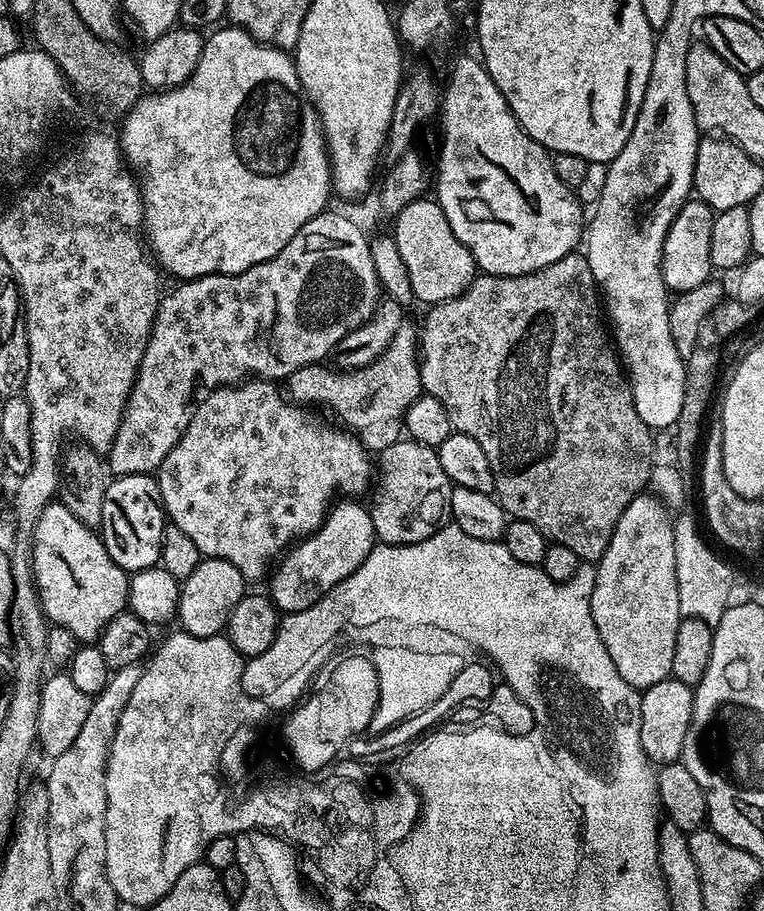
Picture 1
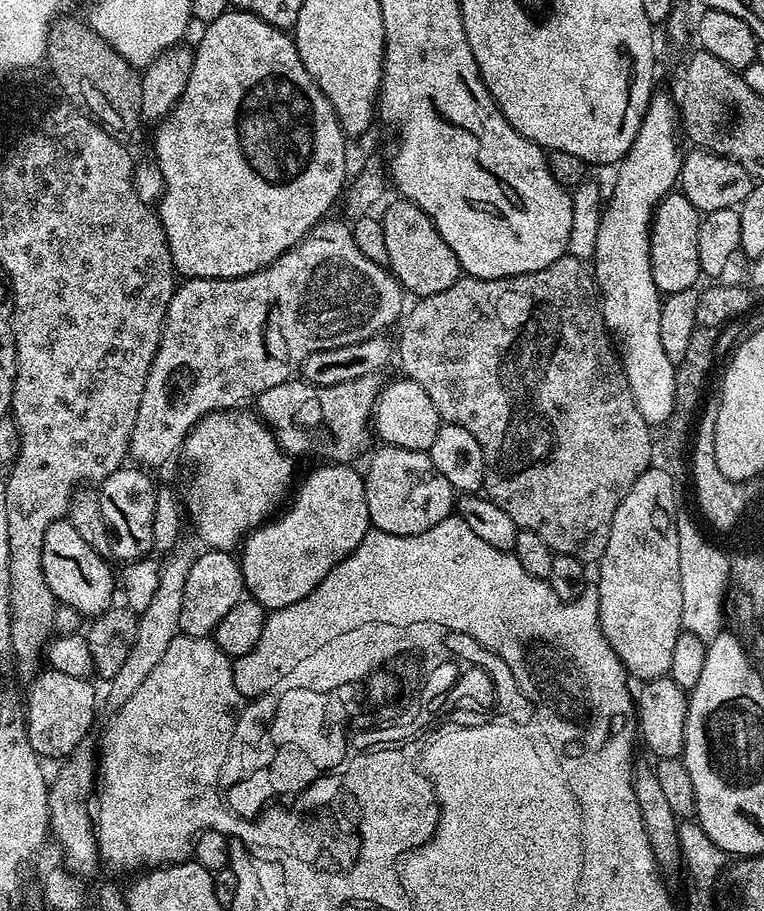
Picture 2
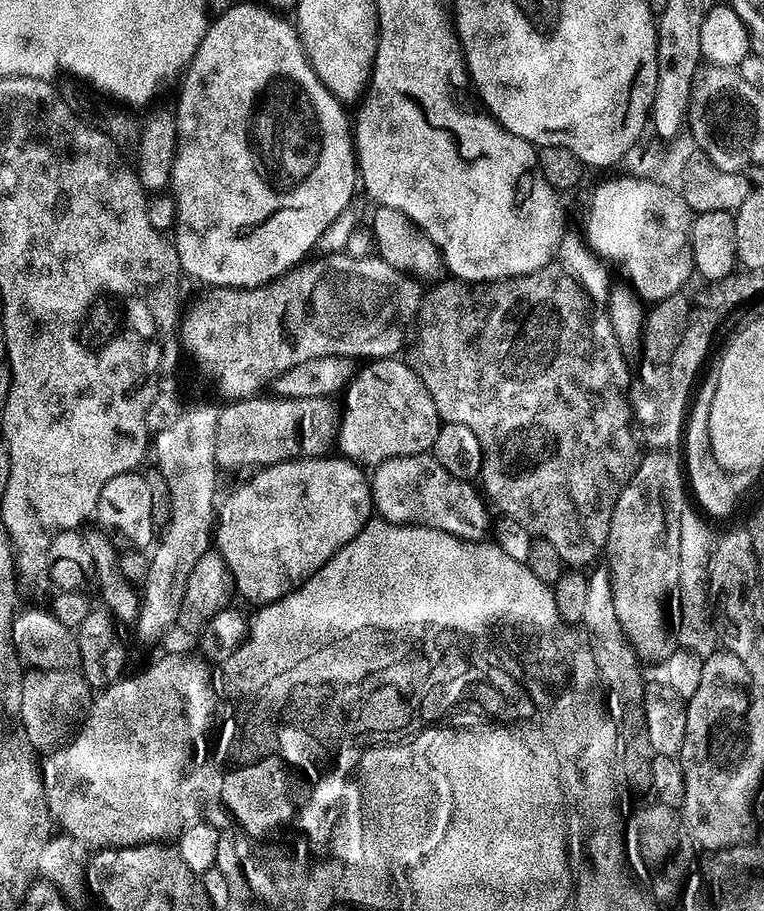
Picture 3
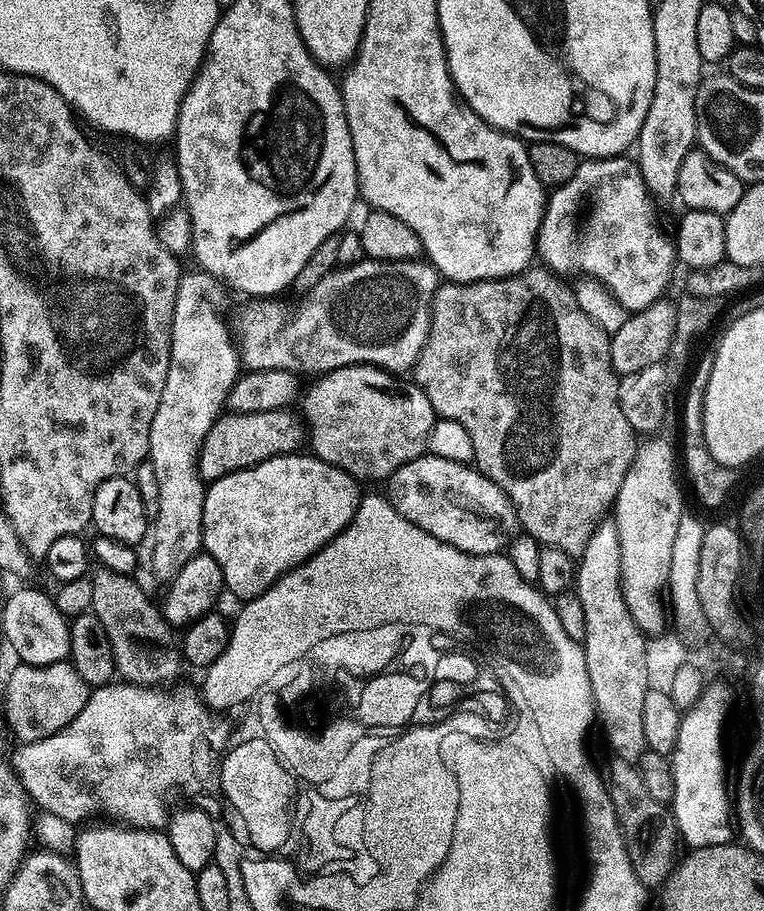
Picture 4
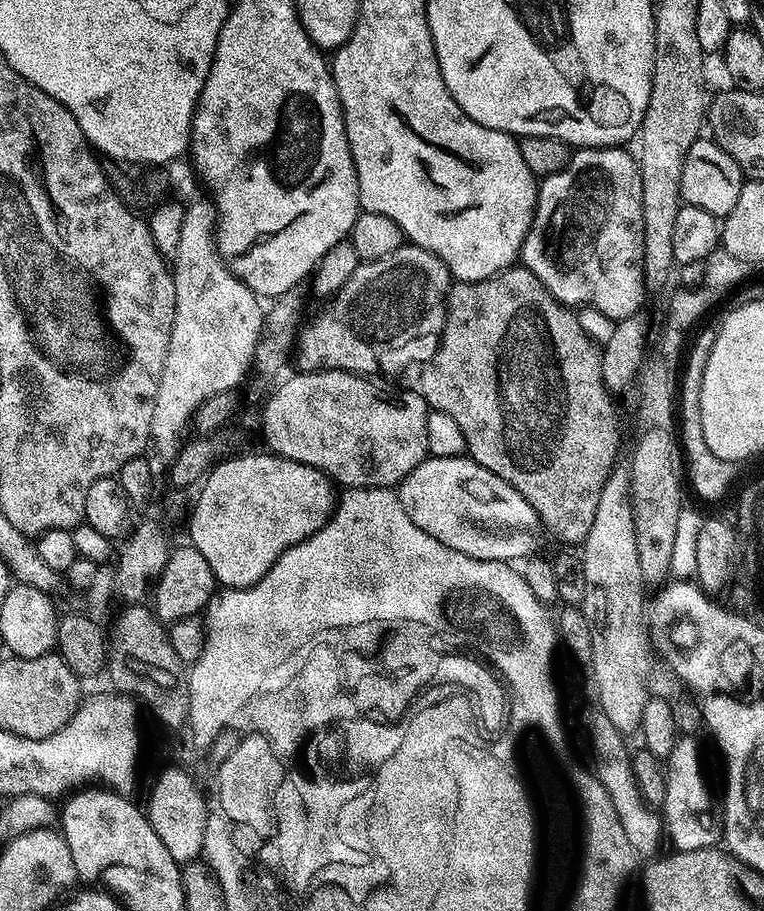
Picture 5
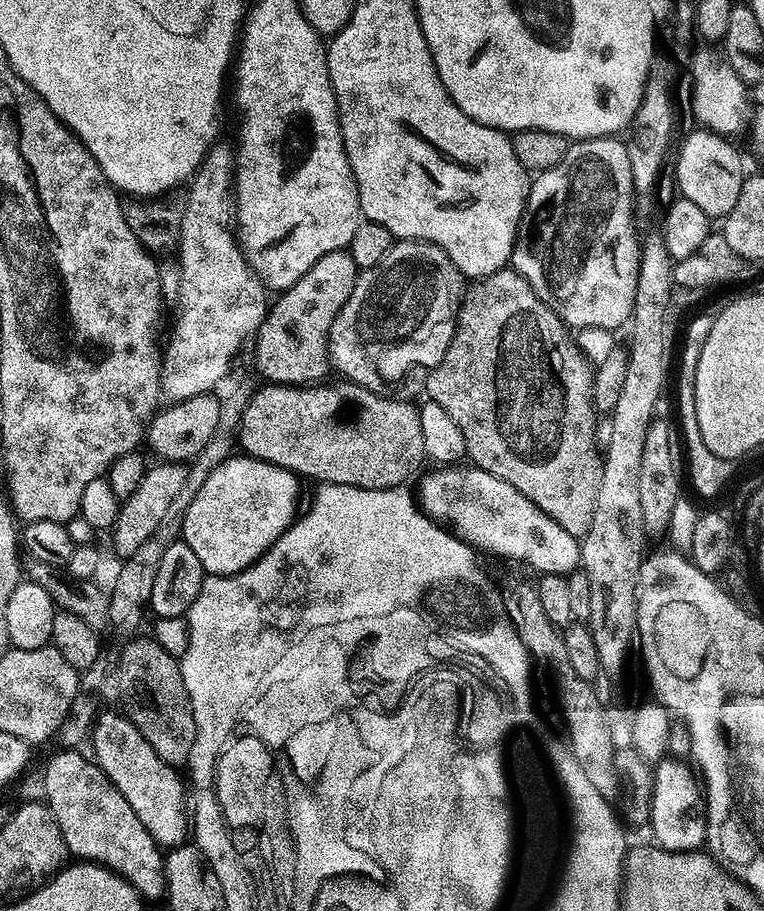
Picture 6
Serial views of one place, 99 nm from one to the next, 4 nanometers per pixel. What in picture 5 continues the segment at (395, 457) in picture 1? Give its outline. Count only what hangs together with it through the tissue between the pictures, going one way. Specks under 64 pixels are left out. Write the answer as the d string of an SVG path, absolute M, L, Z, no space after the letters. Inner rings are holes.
M429 455L398 485L398 495L406 514L410 514L410 522L418 530L426 530L442 546L450 546L450 550L458 550L470 558L520 562L539 549L536 547L540 544L542 525L530 502L510 482L498 478L498 474L490 474L490 470L467 455L450 458Z

